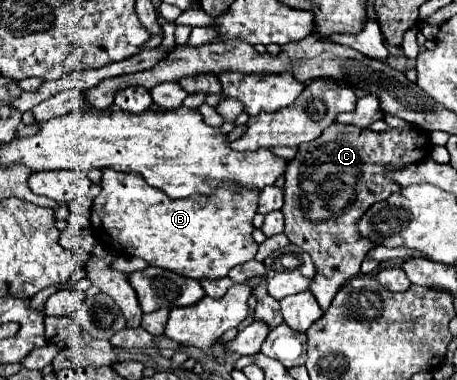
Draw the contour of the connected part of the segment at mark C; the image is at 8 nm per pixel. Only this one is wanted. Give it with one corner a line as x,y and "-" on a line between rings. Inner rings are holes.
334,123
318,139
298,147
296,157
286,169
282,213
286,237
290,243
308,251
318,269
310,291
324,311
330,307
336,291
358,275
360,263
374,247
372,241
366,241
366,237
358,233
358,219
368,207
400,191
400,185
386,177
384,165
398,169
424,161
430,153
430,135
416,125
374,133
370,129

